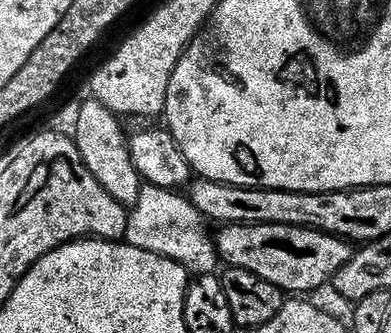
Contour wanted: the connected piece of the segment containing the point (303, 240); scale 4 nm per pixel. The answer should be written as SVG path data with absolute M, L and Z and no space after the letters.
M232 223L216 237L216 251L231 268L248 271L285 293L304 293L300 291L306 290L308 283L319 281L320 268L334 275L344 265L348 250L341 243L339 238L308 225Z

